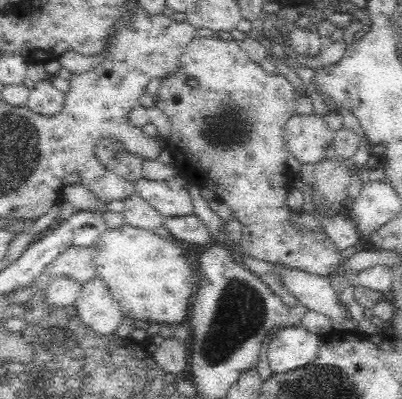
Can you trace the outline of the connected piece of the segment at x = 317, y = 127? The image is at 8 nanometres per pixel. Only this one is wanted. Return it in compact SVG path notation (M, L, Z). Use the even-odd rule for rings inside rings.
M295 115L284 126L284 143L294 160L315 165L325 159L333 134L322 116Z

